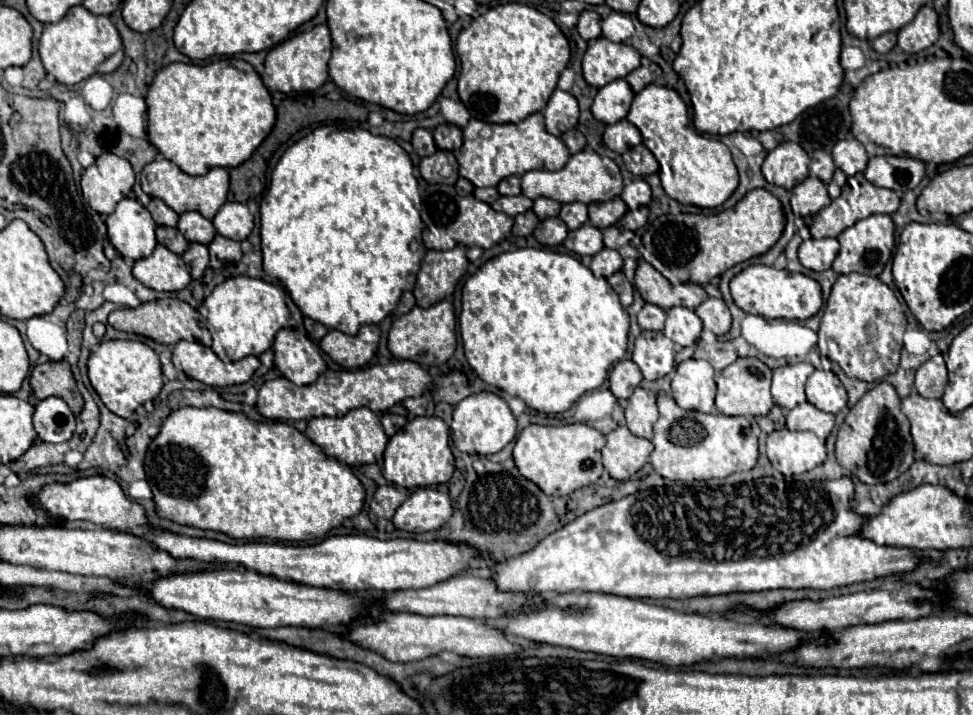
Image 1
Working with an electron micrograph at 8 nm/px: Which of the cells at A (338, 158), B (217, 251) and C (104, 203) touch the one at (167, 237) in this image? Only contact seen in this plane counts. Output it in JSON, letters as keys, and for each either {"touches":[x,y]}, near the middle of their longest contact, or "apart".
{"A":"apart","B":"apart","C":"apart"}

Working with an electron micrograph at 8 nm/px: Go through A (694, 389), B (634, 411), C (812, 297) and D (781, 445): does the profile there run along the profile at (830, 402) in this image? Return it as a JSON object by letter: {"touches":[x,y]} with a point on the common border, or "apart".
{"A":"apart","B":"apart","C":"apart","D":"apart"}

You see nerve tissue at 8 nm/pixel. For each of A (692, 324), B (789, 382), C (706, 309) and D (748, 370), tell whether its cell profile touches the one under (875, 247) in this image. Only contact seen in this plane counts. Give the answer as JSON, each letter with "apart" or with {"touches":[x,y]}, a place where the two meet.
{"A":"apart","B":"apart","C":"apart","D":"apart"}

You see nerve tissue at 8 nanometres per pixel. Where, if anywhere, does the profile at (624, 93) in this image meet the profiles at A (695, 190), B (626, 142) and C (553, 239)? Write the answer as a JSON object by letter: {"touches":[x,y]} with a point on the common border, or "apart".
{"A":{"touches":[630,106]},"B":{"touches":[616,122]},"C":"apart"}

